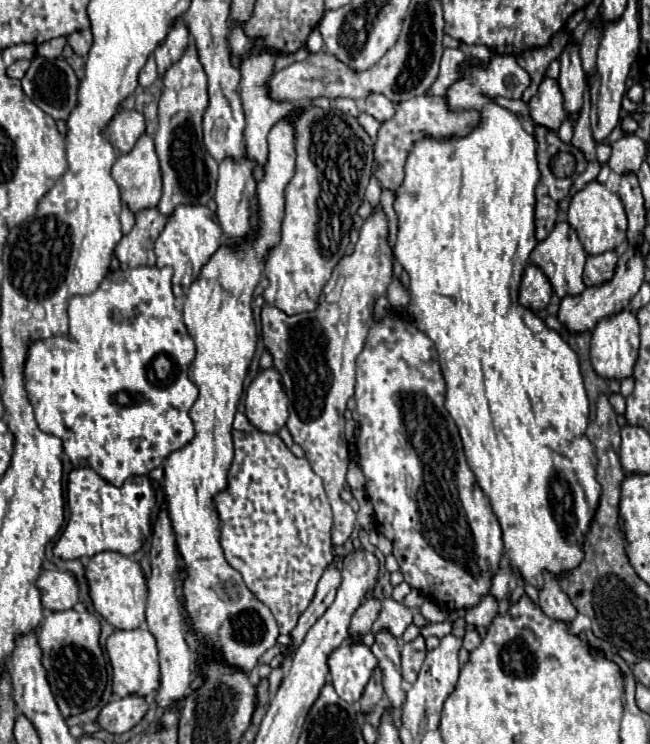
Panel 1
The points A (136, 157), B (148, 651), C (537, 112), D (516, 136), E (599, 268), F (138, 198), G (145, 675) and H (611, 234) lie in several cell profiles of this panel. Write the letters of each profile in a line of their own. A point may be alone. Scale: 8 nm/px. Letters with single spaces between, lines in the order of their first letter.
A F
B G
C
D
E
H

